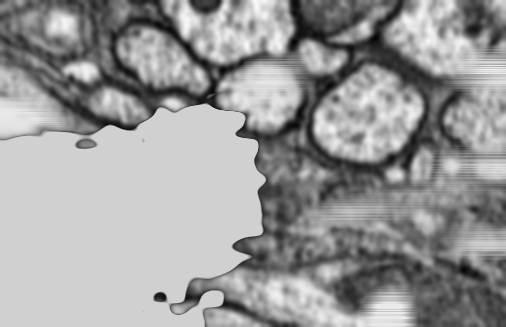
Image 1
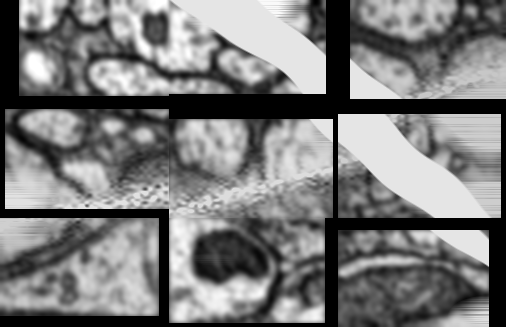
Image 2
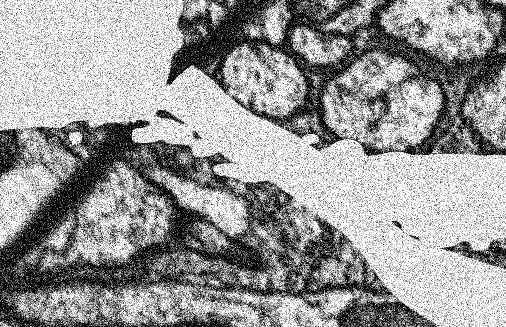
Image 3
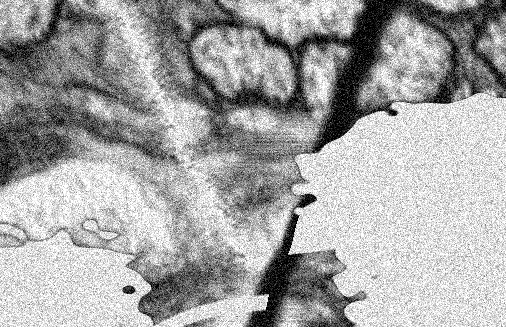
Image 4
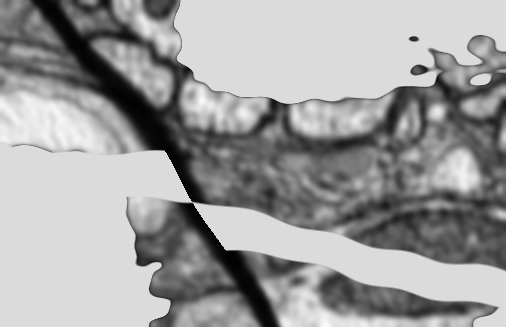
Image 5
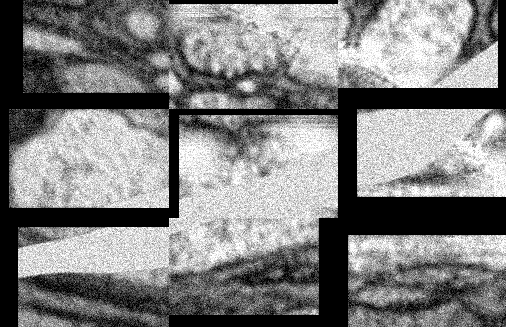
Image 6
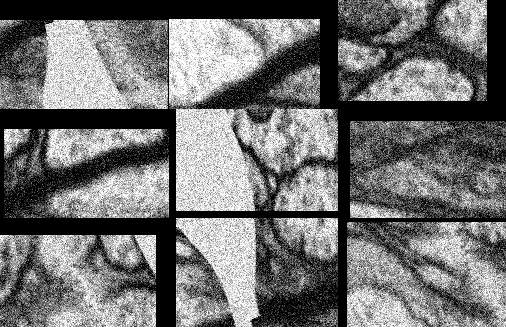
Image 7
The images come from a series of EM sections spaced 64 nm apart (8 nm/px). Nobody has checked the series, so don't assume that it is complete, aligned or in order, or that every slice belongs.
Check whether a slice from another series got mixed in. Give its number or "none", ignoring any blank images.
none

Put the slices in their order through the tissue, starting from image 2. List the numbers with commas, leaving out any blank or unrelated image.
2, 4, 5, 3, 1, 7, 6

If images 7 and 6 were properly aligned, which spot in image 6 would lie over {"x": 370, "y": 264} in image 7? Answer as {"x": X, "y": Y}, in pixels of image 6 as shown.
{"x": 104, "y": 82}

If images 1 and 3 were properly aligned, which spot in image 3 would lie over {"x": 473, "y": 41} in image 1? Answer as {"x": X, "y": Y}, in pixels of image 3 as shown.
{"x": 487, "y": 19}

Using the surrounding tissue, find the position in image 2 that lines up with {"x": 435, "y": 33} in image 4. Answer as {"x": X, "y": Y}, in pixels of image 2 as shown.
{"x": 403, "y": 63}

